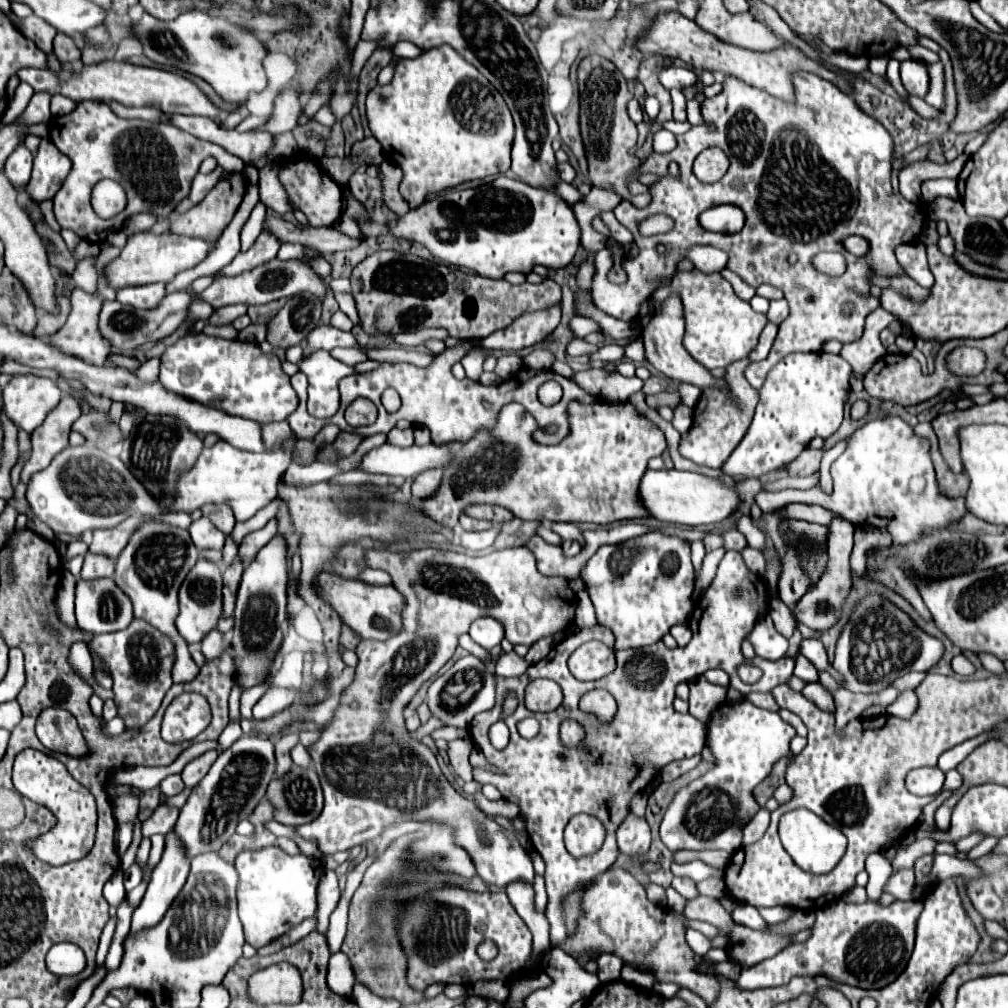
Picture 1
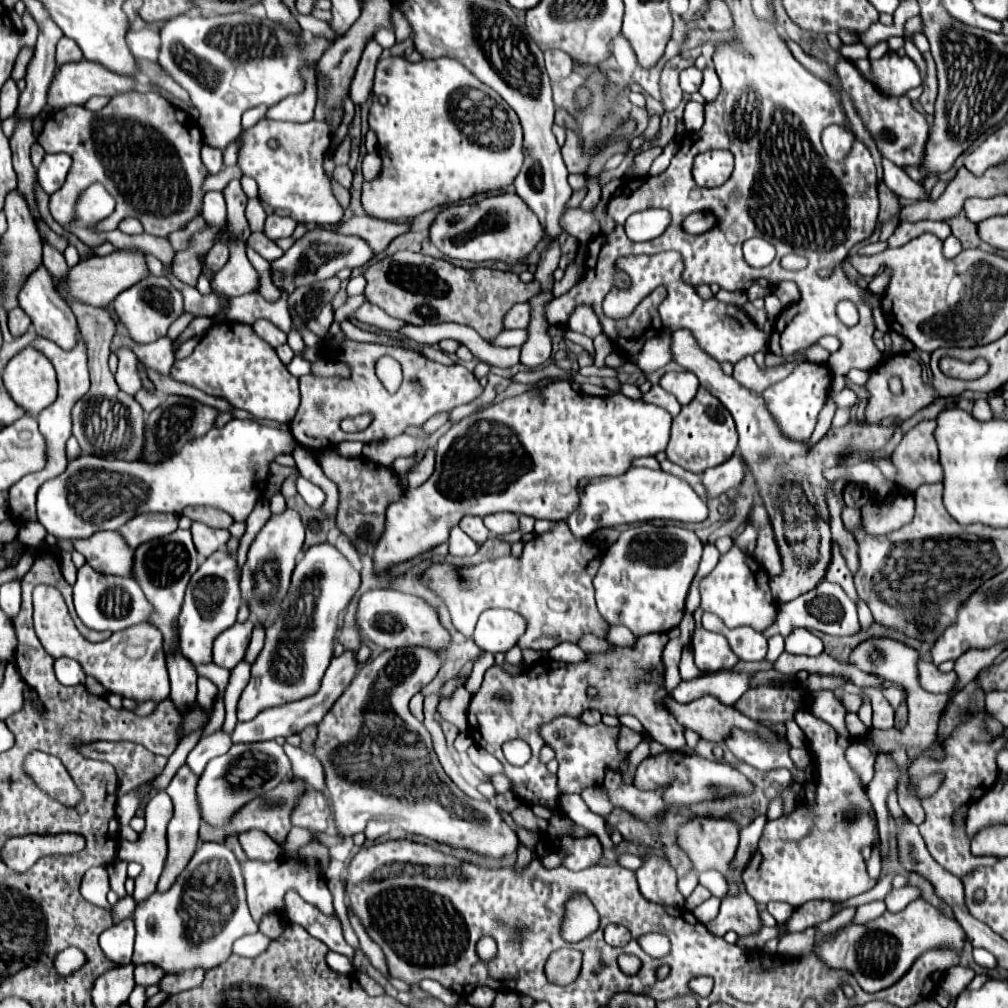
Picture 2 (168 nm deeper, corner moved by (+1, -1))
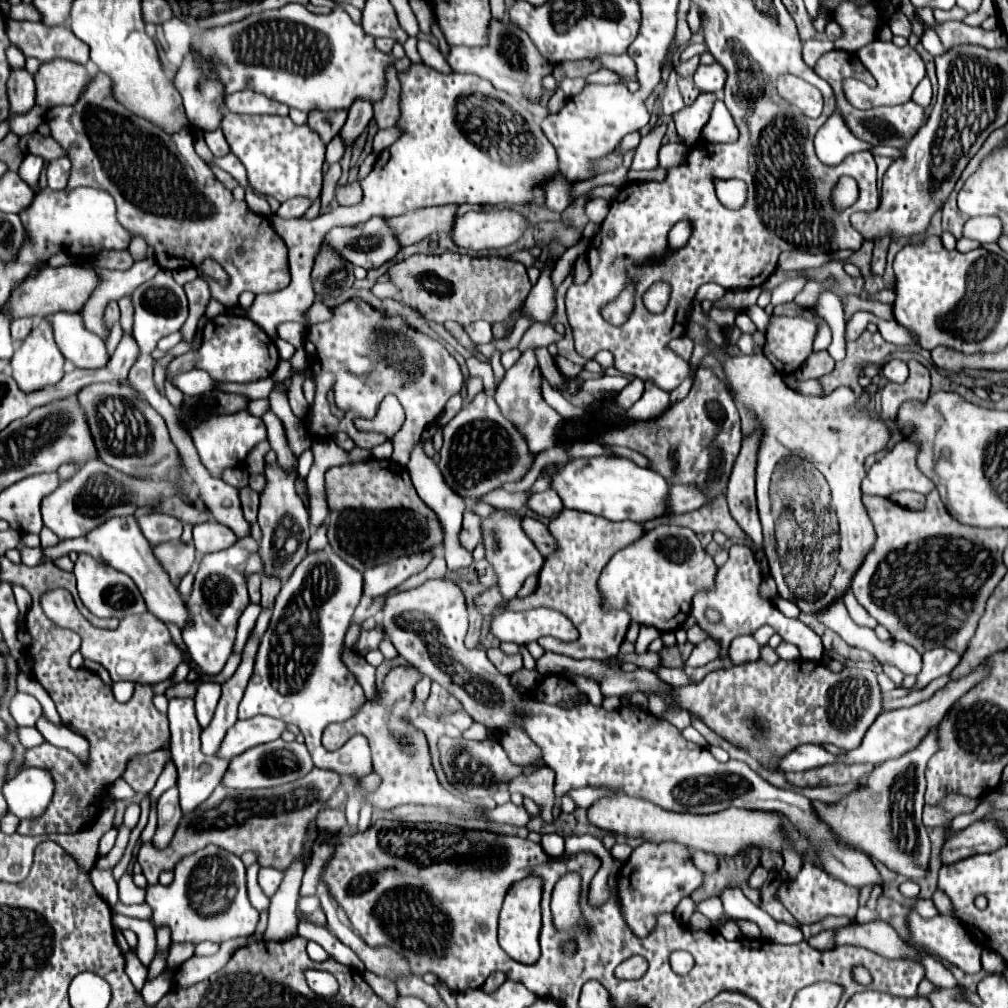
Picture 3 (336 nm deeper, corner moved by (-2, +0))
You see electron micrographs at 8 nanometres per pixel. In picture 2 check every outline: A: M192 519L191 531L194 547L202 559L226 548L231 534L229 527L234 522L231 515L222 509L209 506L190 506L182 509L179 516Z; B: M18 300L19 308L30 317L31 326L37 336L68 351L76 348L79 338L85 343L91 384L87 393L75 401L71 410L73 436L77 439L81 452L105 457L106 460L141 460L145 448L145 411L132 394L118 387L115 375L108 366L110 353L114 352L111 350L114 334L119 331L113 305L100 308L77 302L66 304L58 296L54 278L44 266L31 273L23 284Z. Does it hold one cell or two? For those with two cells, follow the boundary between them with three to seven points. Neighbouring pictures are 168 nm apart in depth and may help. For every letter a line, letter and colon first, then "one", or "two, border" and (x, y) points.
A: two, border (192, 522), (199, 521), (216, 528), (228, 529)
B: two, border (69, 304), (69, 308), (77, 322), (80, 337)

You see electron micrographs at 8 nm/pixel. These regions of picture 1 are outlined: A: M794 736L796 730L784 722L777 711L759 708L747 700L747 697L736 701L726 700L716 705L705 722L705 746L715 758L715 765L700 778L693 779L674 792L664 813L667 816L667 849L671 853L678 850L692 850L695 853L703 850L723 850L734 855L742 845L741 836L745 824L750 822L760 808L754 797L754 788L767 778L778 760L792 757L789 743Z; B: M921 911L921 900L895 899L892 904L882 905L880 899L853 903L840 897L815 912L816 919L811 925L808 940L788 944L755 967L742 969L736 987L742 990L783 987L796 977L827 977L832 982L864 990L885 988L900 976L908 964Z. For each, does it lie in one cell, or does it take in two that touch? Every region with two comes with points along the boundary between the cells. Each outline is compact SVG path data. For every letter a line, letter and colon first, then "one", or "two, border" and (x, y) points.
A: one
B: one

